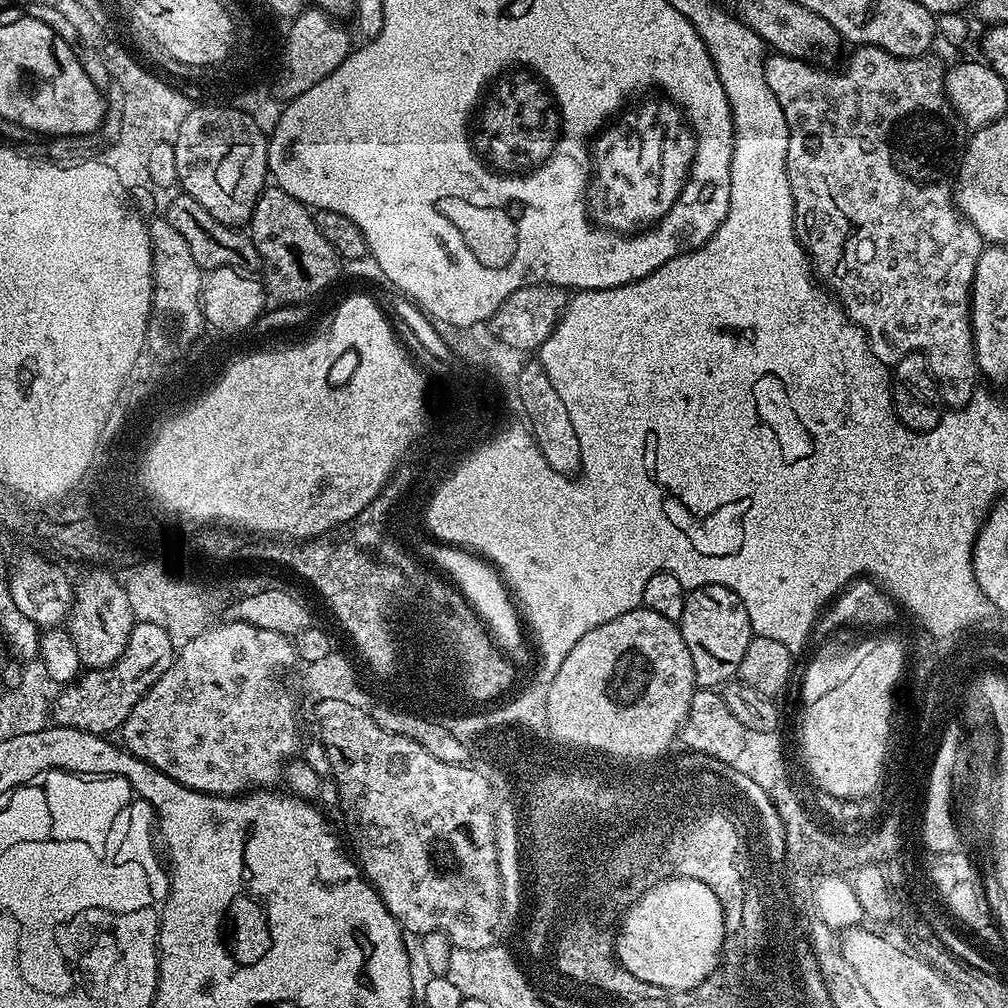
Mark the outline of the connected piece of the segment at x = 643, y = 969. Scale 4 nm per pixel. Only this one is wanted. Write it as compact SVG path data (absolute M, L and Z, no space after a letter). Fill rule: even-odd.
M684 877L664 880L653 888L646 889L636 898L635 903L627 906L623 916L615 933L616 959L623 971L625 968L626 971L632 972L633 978L641 980L644 984L653 984L656 988L669 988L668 992L675 994L683 986L693 983L694 978L705 975L710 961L716 958L718 930L724 925L724 908L720 899L702 881Z

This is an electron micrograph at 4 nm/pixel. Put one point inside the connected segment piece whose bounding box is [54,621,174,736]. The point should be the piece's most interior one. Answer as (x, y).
(100, 700)

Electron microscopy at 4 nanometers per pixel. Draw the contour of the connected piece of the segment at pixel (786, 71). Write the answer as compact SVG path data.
M873 45L857 47L854 52L856 53L845 62L841 72L832 72L836 70L779 54L769 55L764 61L764 77L774 98L778 98L788 123L786 170L792 196L796 199L796 235L808 254L815 279L835 297L848 317L868 335L868 345L876 357L884 364L895 366L899 360L906 358L906 354L922 353L928 360L928 369L936 379L941 401L952 410L964 408L978 391L978 369L972 333L972 283L979 256L986 247L984 237L978 234L973 224L969 224L960 215L954 199L954 185L958 180L958 169L966 147L966 125L948 100L948 92L944 89L946 64L934 56L935 54L896 57Z

